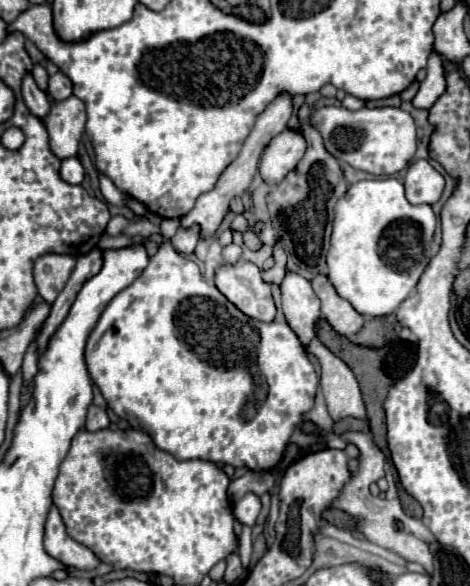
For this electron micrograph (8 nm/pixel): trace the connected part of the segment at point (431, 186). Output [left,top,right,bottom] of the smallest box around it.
[404,160,444,204]

